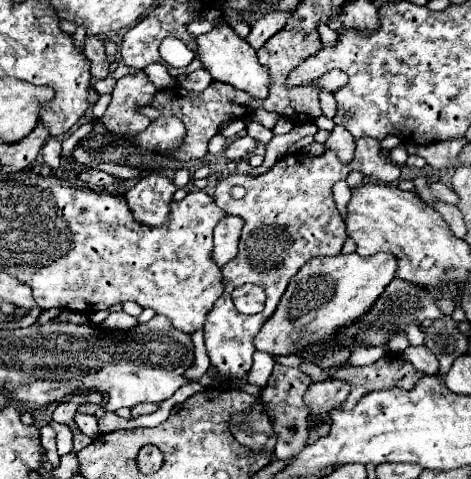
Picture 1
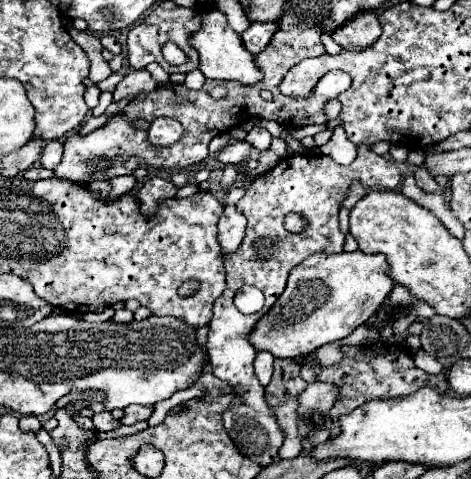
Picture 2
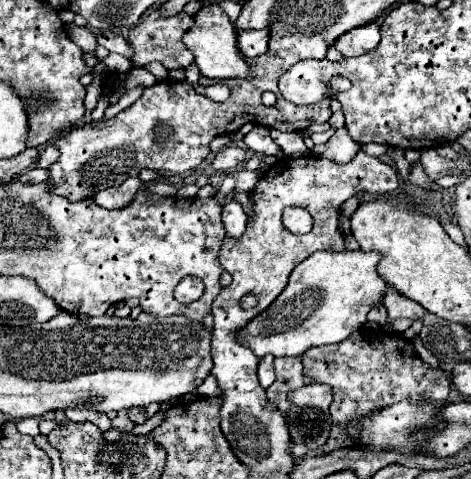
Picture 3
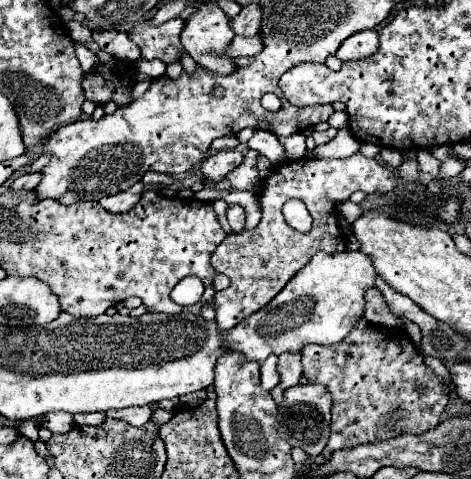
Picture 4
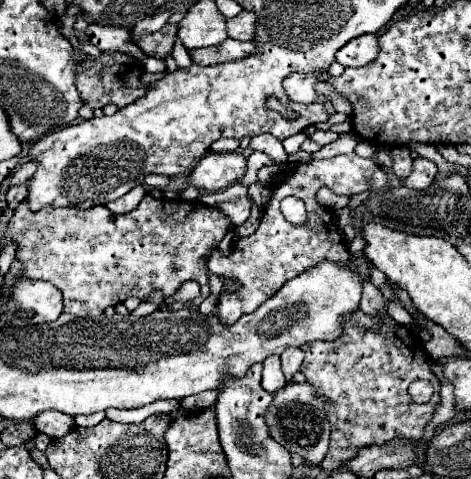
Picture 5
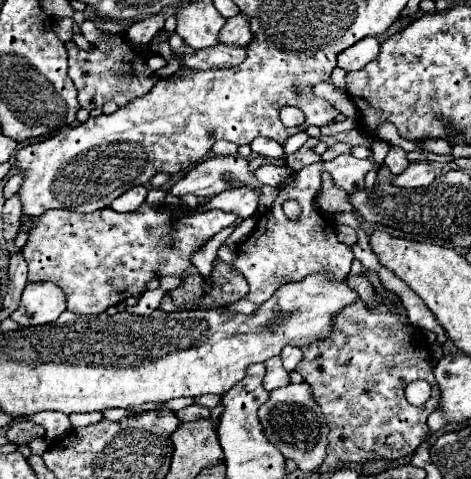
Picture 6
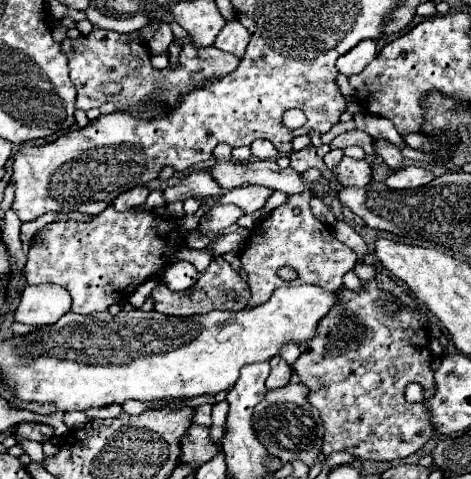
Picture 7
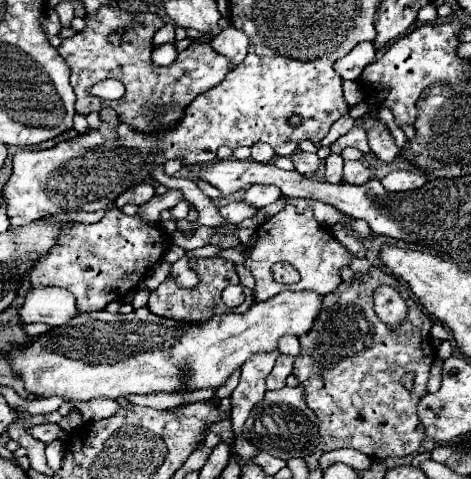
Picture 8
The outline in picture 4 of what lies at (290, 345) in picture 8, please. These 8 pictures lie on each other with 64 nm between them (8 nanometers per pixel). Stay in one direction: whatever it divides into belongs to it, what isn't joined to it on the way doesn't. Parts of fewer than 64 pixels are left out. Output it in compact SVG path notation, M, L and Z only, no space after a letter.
M286 352L286 354L280 354L280 360L278 360L278 372L280 372L282 382L270 392L272 398L276 400L276 404L280 404L284 390L290 388L290 386L296 386L298 380L300 380L300 376L302 376L300 352Z

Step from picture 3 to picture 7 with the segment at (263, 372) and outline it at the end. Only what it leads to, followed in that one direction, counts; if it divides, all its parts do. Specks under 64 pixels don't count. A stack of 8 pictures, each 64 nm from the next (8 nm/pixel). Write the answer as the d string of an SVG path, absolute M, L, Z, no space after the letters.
M274 356L270 360L272 364L272 370L270 370L270 376L266 380L266 388L272 390L272 388L284 388L292 376L292 366L286 364L280 356Z

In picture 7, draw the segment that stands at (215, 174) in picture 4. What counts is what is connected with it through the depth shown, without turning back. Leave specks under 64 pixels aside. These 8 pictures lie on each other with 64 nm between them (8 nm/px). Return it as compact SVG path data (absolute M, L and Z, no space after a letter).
M202 170L202 172L192 172L174 188L166 188L162 196L164 196L164 204L172 204L178 200L186 200L188 196L212 198L212 196L222 196L222 192L220 186L212 180L212 176L208 176L208 172Z

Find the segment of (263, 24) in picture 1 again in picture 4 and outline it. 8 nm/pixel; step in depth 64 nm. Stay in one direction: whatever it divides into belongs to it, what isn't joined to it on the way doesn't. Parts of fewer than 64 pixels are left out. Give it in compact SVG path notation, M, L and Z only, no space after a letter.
M234 36L226 54L232 56L232 58L238 58L238 56L256 56L260 50L264 48L262 44L262 36L252 36L252 38L244 38L244 36Z

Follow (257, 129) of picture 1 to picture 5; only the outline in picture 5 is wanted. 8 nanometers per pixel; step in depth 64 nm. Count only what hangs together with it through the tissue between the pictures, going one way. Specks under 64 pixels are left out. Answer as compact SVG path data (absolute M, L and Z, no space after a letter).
M260 134L260 136L254 136L250 140L250 148L252 150L260 150L260 152L266 152L268 156L274 158L276 164L284 164L286 162L286 152L284 152L284 146L280 140L268 136L268 134Z

